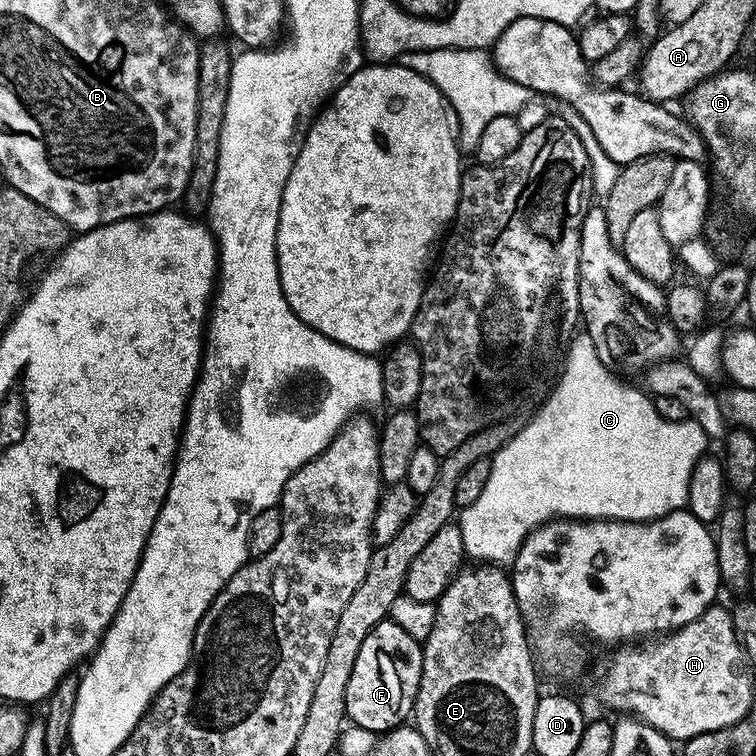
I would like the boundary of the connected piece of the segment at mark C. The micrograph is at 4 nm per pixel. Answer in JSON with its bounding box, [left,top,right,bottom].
[458,334,710,566]

